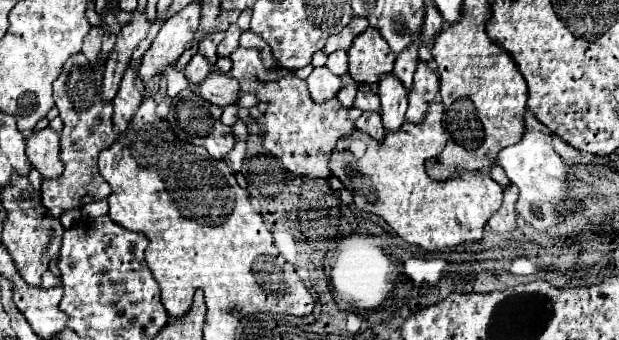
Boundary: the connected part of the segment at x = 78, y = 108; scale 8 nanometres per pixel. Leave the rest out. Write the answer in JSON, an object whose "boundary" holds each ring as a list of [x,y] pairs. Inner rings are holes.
{"boundary":[[[82,52],[68,58],[54,82],[54,102],[64,122],[60,132],[60,160],[64,164],[64,172],[58,178],[42,178],[42,202],[56,218],[64,210],[82,208],[84,204],[102,200],[110,194],[110,186],[100,176],[96,160],[98,152],[116,140],[116,134],[112,124],[112,104],[100,98],[100,86],[102,68],[90,64]]]}

